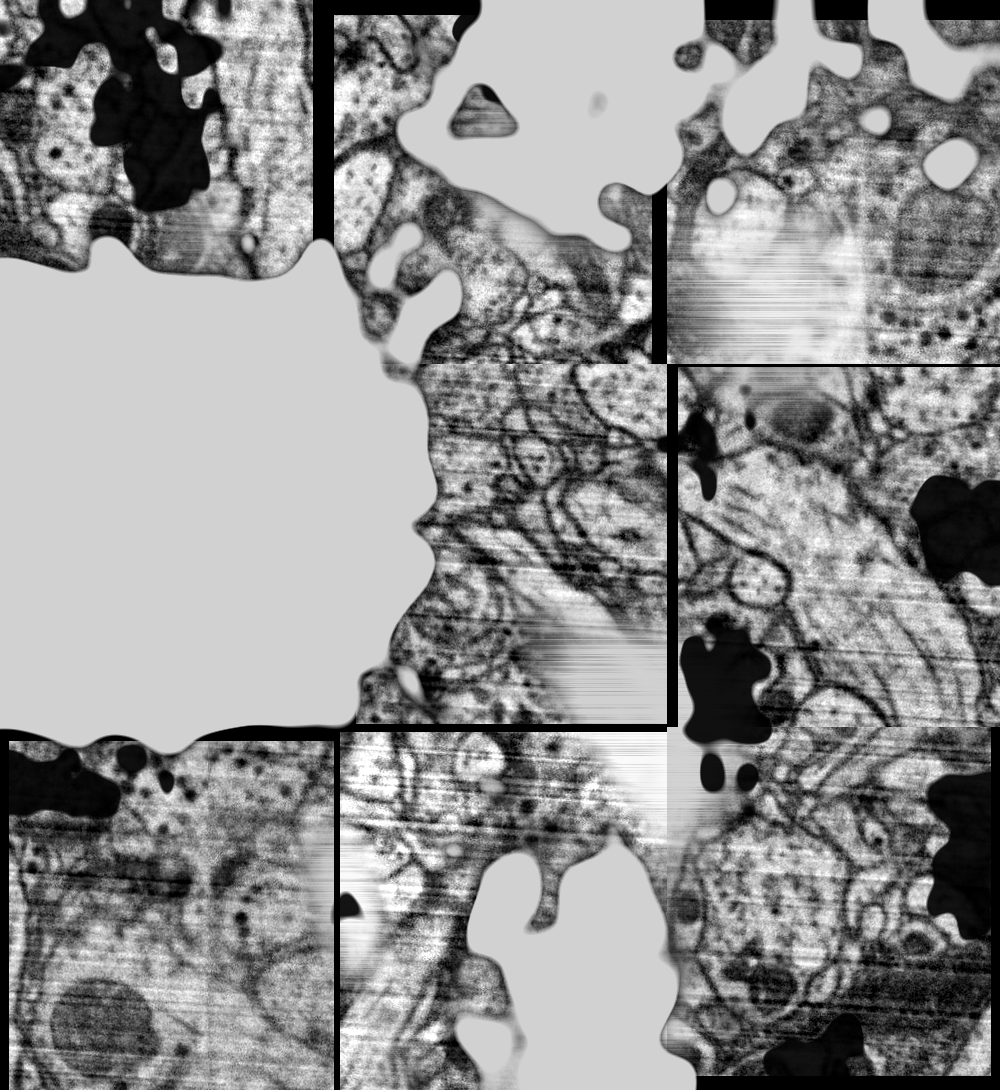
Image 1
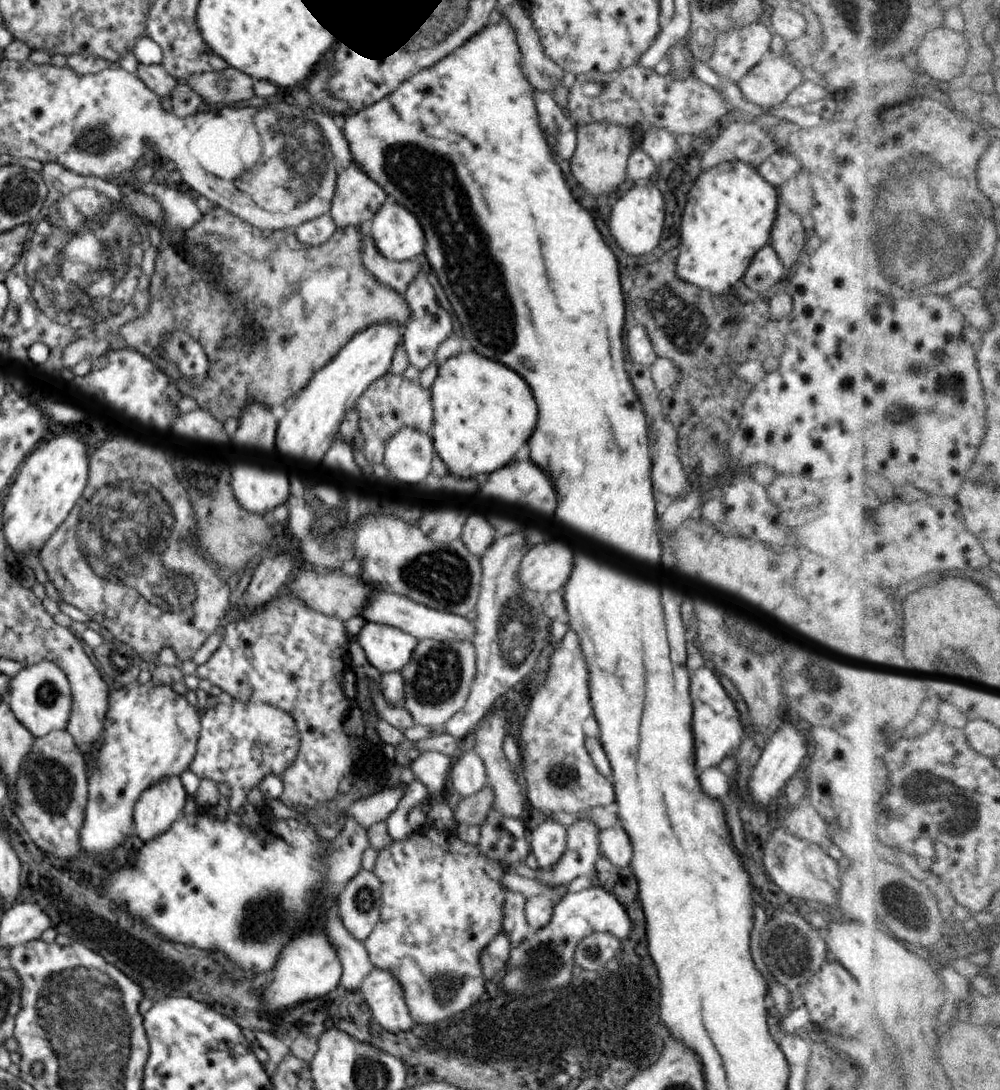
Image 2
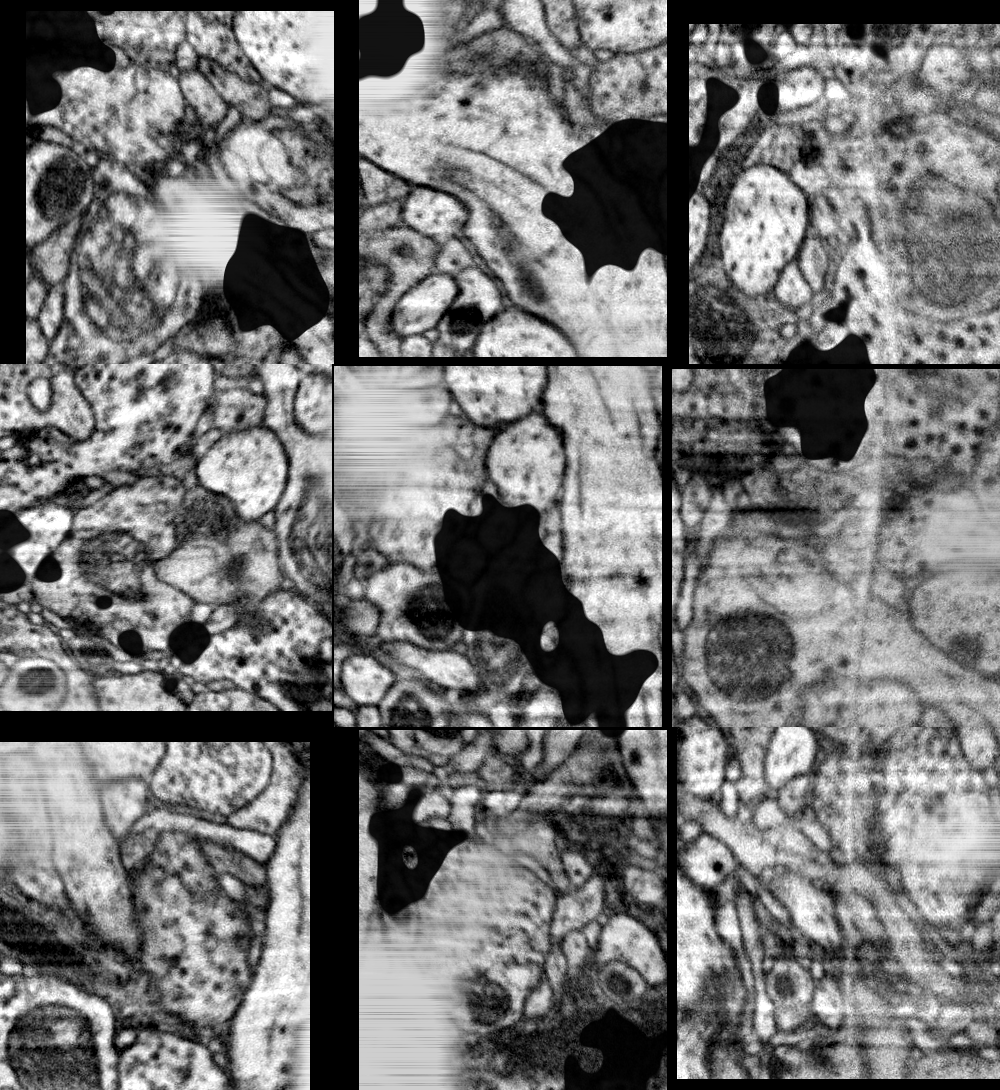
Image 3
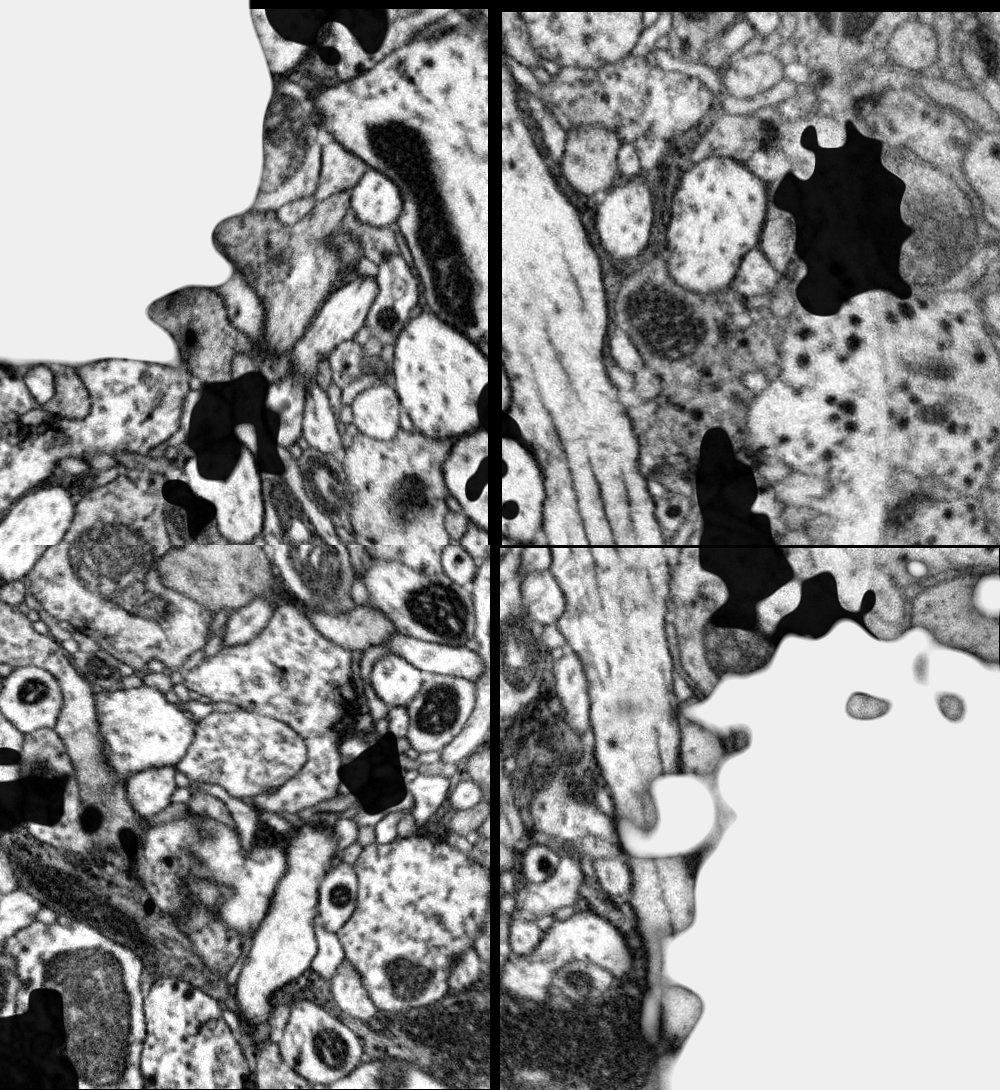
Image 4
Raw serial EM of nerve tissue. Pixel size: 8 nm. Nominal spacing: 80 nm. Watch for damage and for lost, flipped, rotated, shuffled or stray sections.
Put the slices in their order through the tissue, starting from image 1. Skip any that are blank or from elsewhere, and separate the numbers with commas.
1, 3, 4, 2

